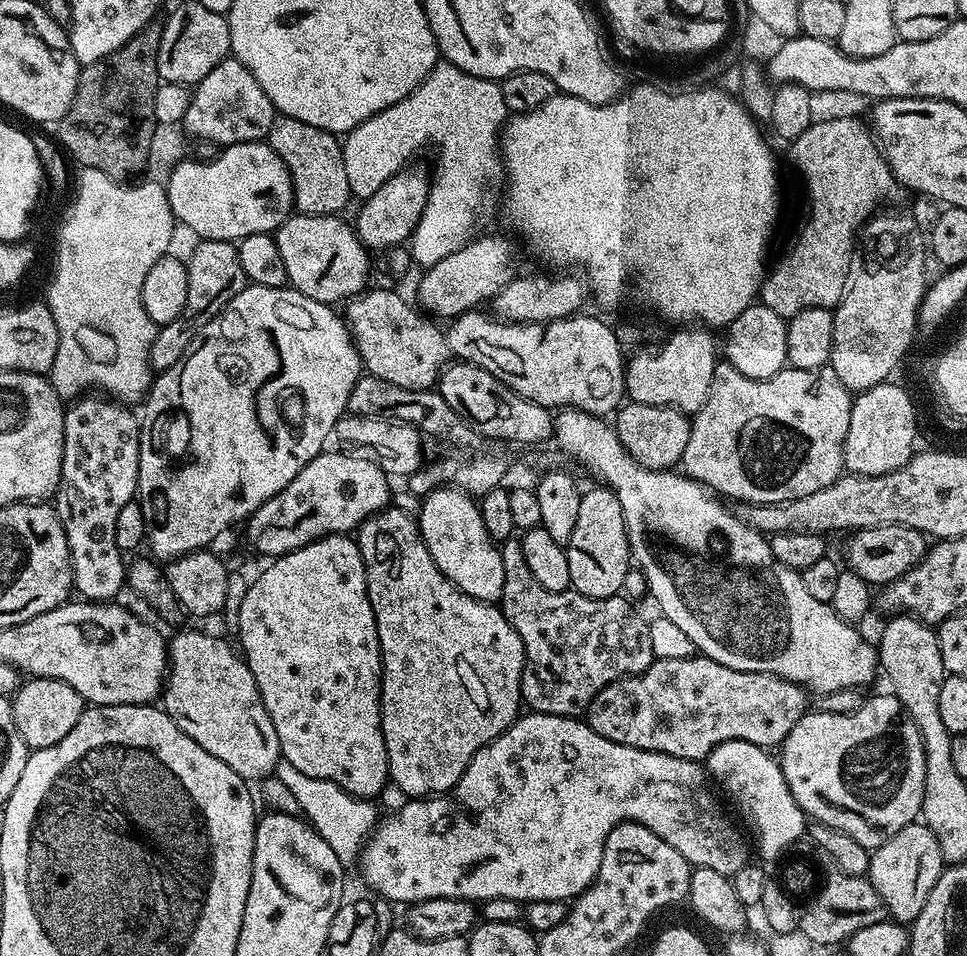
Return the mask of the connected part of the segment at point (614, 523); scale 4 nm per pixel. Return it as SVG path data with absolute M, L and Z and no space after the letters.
M607 486L592 488L583 493L578 506L578 522L567 542L570 562L570 582L575 591L595 600L605 600L623 589L630 567L628 531L624 525L622 506L615 492Z

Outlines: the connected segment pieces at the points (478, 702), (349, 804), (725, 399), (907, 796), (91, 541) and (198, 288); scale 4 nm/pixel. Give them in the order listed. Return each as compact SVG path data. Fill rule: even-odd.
M393 506L385 507L383 510L376 513L375 516L368 517L358 529L358 543L360 553L364 559L364 566L368 569L368 597L370 598L370 606L374 610L374 618L376 619L376 629L378 630L378 642L380 643L380 667L382 675L380 677L380 729L382 730L382 738L386 746L386 758L388 759L388 774L391 783L397 784L402 791L405 792L405 797L408 798L431 798L449 792L452 787L462 778L462 774L466 770L466 766L470 766L470 762L474 758L474 754L478 750L485 748L491 740L498 739L509 726L517 719L518 713L522 708L520 699L520 679L524 673L524 647L522 646L522 638L518 638L518 634L514 630L514 626L510 626L510 622L505 618L504 613L500 611L495 603L486 600L475 600L473 596L467 596L462 590L458 590L452 585L447 578L442 574L442 570L438 570L438 566L434 562L434 558L430 558L430 550L424 545L424 539L420 537L420 526L415 519L412 520L400 508L392 508Z
M283 758L276 763L274 776L294 794L303 819L311 824L330 846L330 850L338 854L338 862L346 866L352 866L355 860L357 863L366 847L366 841L378 824L376 808L372 805L375 803L368 798L352 796L344 788L329 780L310 778L310 774L302 774L302 770L294 770L294 766L290 766L290 762Z
M727 362L717 363L712 375L710 394L700 411L691 417L690 442L686 442L686 450L682 461L683 475L699 481L705 488L719 494L721 497L729 496L730 499L740 500L739 502L744 504L777 504L794 498L802 498L806 494L814 494L840 479L845 471L844 443L846 442L846 430L850 426L850 410L852 409L853 399L853 393L849 392L846 386L842 386L838 374L834 374L831 366L815 368L814 370L802 370L801 368L785 366L778 374L774 374L774 378L755 380L754 378L746 378L746 374L742 374L732 364Z
M894 695L876 696L866 701L857 712L809 710L794 730L790 730L779 752L781 772L805 817L817 824L834 826L834 830L842 830L842 834L850 834L854 842L862 842L862 846L870 850L881 848L898 834L898 830L921 815L926 782L924 743L918 726Z
M96 394L85 395L85 400L73 399L64 409L62 474L54 493L54 507L66 534L75 591L80 591L85 601L112 602L126 584L126 560L114 542L114 525L121 510L136 496L140 420L128 409L131 407L112 398L99 400L90 395Z
M201 239L199 246L194 250L193 257L187 262L188 289L186 290L186 306L174 322L163 325L157 331L154 342L150 346L148 355L149 365L157 373L165 372L174 362L182 358L182 354L190 346L190 342L225 308L232 299L246 286L244 271L238 262L236 244L231 240Z

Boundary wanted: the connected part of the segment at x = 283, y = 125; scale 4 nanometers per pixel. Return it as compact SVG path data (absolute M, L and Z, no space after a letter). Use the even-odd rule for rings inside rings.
M277 115L268 131L266 143L276 151L278 158L282 158L292 179L292 202L297 213L305 216L334 216L343 213L343 208L347 206L348 200L353 199L353 194L344 165L344 149L333 133L318 126L310 126L310 122L298 122L298 118Z

